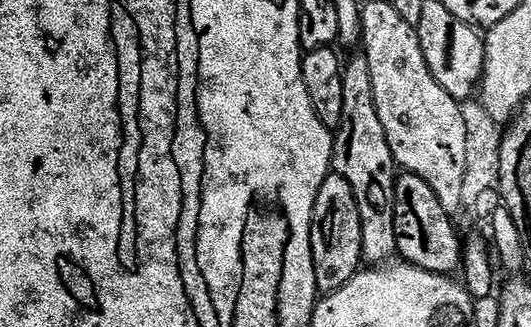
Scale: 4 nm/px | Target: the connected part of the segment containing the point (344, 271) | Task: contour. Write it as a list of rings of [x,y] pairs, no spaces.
[[[329,173],[312,209],[312,259],[316,262],[317,271],[328,270],[329,291],[339,290],[343,283],[357,273],[361,265],[359,206],[360,202],[350,183],[340,174]]]

